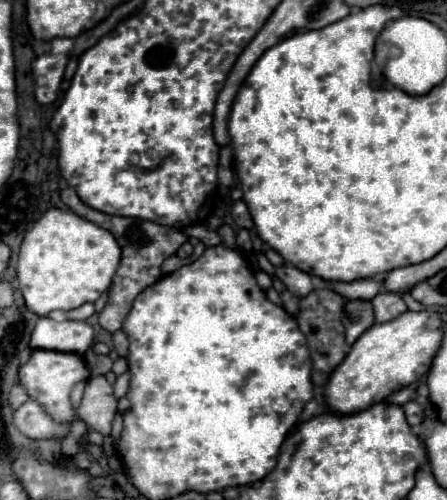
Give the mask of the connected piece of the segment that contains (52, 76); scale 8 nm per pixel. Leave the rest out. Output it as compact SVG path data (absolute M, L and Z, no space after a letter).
M44 53L32 63L38 103L46 105L56 101L66 63L68 63L68 55L52 55L52 53Z

